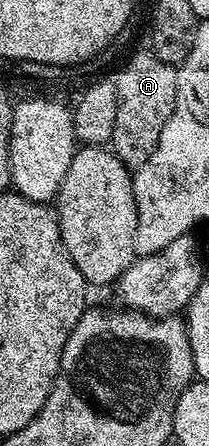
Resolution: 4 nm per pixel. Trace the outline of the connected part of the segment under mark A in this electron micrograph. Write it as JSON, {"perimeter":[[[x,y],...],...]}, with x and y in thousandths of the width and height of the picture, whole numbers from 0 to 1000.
{"perimeter":[[[732,114],[660,117],[603,143],[603,155],[569,170],[555,170],[565,191],[565,235],[555,238],[555,291],[536,291],[526,323],[536,336],[569,354],[603,365],[603,374],[627,381],[656,377],[746,336],[766,318],[766,300],[785,283],[823,265],[823,247],[842,238],[842,175],[852,164],[837,146],[789,143],[766,130],[746,130]]]}

